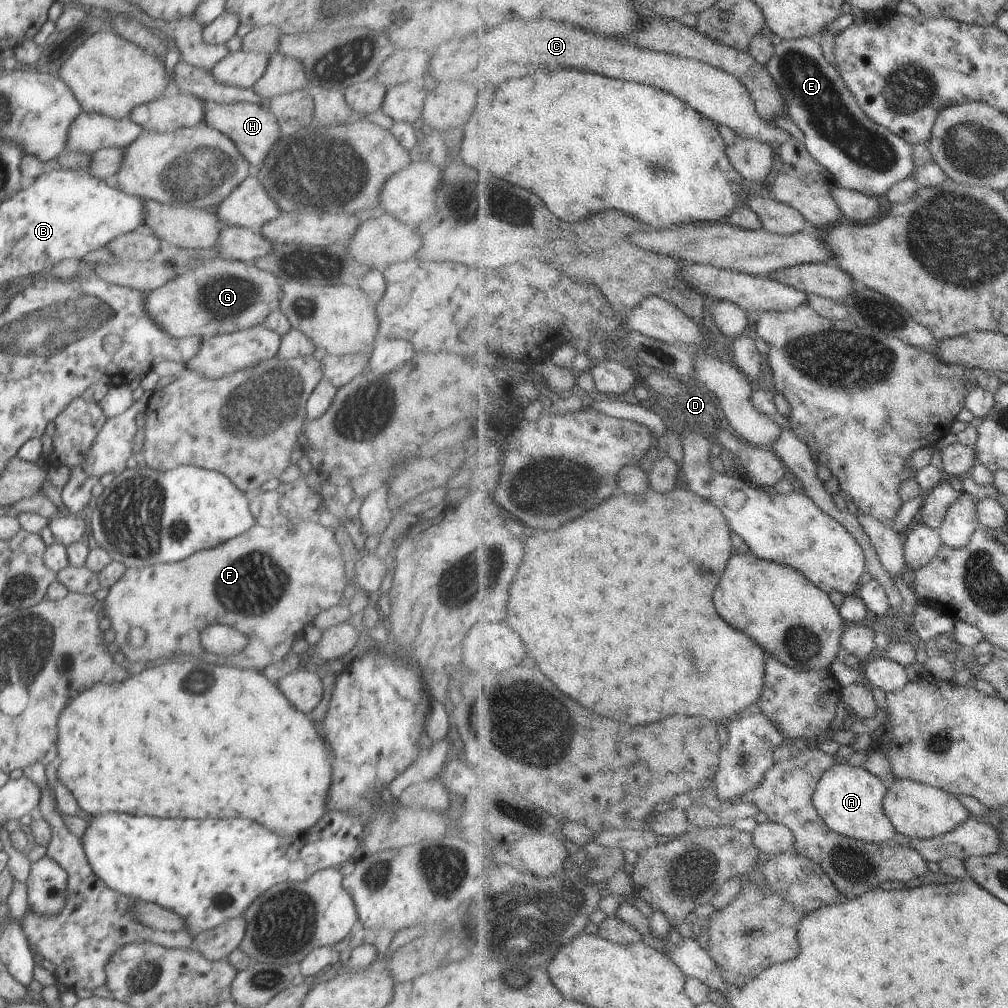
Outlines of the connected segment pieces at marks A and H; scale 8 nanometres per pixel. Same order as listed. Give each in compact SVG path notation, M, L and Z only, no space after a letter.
M847 762L836 765L824 775L815 794L815 803L828 826L836 832L869 843L885 843L897 832L884 808L889 789L886 782L865 766L856 767Z
M204 103L203 122L206 128L220 131L235 144L244 160L250 164L253 171L261 174L262 166L266 163L268 152L283 136L282 130L276 117L269 111L268 107L256 103Z

